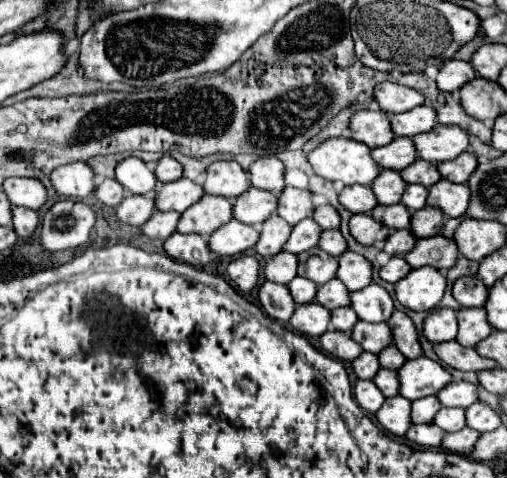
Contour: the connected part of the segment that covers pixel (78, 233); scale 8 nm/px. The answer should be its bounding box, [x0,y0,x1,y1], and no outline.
[39,200,95,252]

